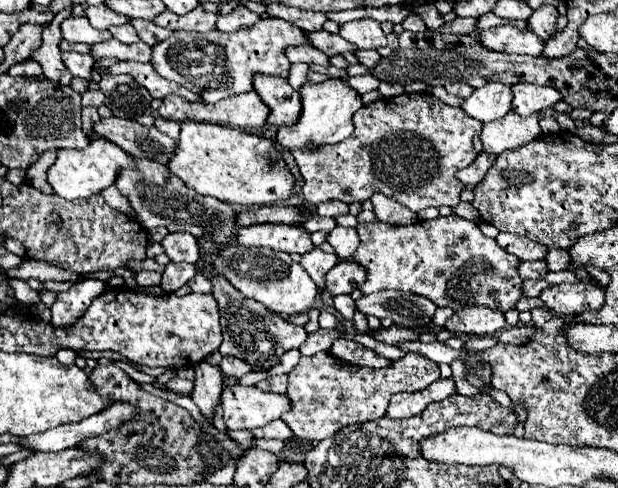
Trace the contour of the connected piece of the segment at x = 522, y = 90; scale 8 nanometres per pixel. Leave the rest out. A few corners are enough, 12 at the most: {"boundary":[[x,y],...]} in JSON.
{"boundary":[[514,84],[512,110],[542,112],[562,100],[556,88]]}

